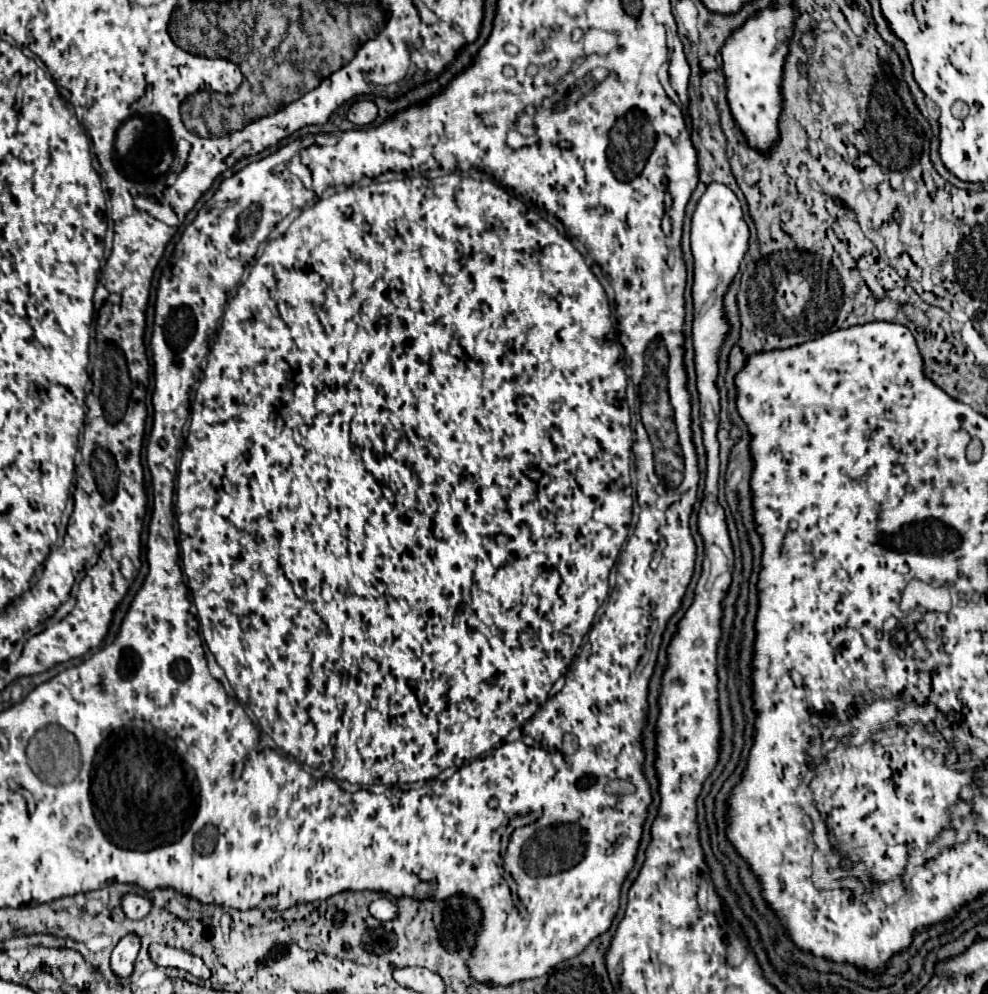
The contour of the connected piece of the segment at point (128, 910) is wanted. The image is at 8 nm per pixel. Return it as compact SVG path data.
M126 894L122 900L122 908L124 914L132 920L140 920L142 916L146 916L150 912L150 900L138 894Z

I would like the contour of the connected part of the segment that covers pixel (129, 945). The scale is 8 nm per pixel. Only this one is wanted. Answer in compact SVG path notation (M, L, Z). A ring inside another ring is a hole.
M124 936L110 956L110 968L118 978L128 978L134 970L134 960L138 956L140 940L136 936Z

